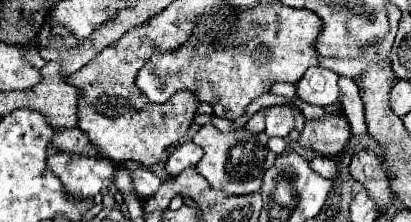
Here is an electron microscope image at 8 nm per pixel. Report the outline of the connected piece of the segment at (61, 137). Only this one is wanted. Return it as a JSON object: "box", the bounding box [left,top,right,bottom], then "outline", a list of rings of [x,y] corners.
{"box":[51,129,99,157],"outline":[[[55,129],[51,143],[55,145],[57,151],[77,153],[77,155],[85,155],[85,157],[99,155],[97,147],[93,147],[87,133],[83,133],[81,129]]]}

